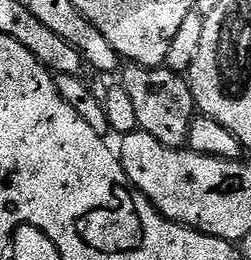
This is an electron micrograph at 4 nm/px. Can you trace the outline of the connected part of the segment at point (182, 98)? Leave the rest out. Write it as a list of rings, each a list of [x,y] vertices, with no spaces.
[[[127,65],[122,68],[122,75],[121,85],[125,93],[133,97],[139,130],[149,133],[149,137],[157,137],[161,145],[186,148],[191,138],[191,122],[197,118],[190,82],[180,72],[171,71],[165,65],[161,67]]]

